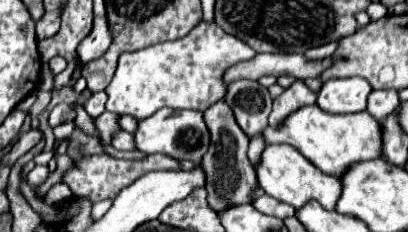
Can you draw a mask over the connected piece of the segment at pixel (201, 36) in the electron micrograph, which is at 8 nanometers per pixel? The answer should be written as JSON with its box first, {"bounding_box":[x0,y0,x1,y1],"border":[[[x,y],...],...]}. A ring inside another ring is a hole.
{"bounding_box":[106,22,256,120],"border":[[[200,22],[200,26],[180,40],[156,44],[136,52],[124,52],[118,60],[118,70],[106,88],[106,110],[130,114],[138,120],[152,116],[164,106],[204,112],[212,106],[212,102],[218,102],[226,94],[222,78],[212,78],[212,74],[222,74],[228,66],[248,60],[254,54],[256,52],[246,42],[224,32],[216,22]]]}

